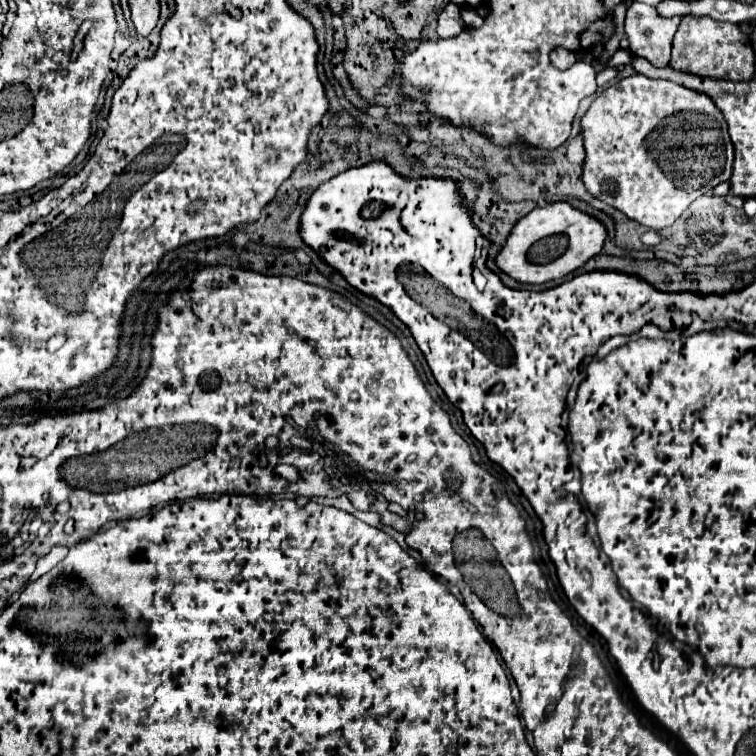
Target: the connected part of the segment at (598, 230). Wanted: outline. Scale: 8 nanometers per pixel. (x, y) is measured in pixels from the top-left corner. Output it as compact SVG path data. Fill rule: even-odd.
M567 201L547 203L545 207L535 207L529 215L525 215L521 221L517 221L517 225L513 227L513 233L509 235L509 241L505 243L505 247L497 255L497 267L501 271L505 271L507 275L511 275L513 279L521 281L521 283L553 281L553 279L565 277L567 273L579 269L591 257L601 253L605 239L607 239L607 229L605 229L605 225L599 219L595 219L595 217L575 209L575 207L571 207ZM553 233L565 233L569 237L569 249L565 251L565 255L561 255L561 259L555 259L555 261L551 261L547 265L531 263L529 257L527 257L531 245L535 241L547 237L547 235L553 235Z

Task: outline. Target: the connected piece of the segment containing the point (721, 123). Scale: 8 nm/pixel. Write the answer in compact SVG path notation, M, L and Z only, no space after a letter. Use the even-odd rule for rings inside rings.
M635 73L633 77L613 83L591 103L581 121L581 129L587 151L583 181L589 193L655 231L671 227L689 203L731 177L733 145L723 115L713 107L707 95L683 89L671 81L649 79Z

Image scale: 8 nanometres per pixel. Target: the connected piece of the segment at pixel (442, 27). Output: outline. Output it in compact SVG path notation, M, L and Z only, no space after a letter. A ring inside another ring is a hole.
M449 3L441 15L439 15L439 25L437 25L437 35L439 37L455 37L465 29L465 23L461 19L459 7L455 3Z

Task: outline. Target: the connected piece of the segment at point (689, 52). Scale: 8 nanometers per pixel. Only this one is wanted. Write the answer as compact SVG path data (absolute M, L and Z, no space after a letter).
M683 15L673 37L669 67L707 79L751 81L755 77L755 51L749 33L741 31L739 23L715 21L711 17Z

